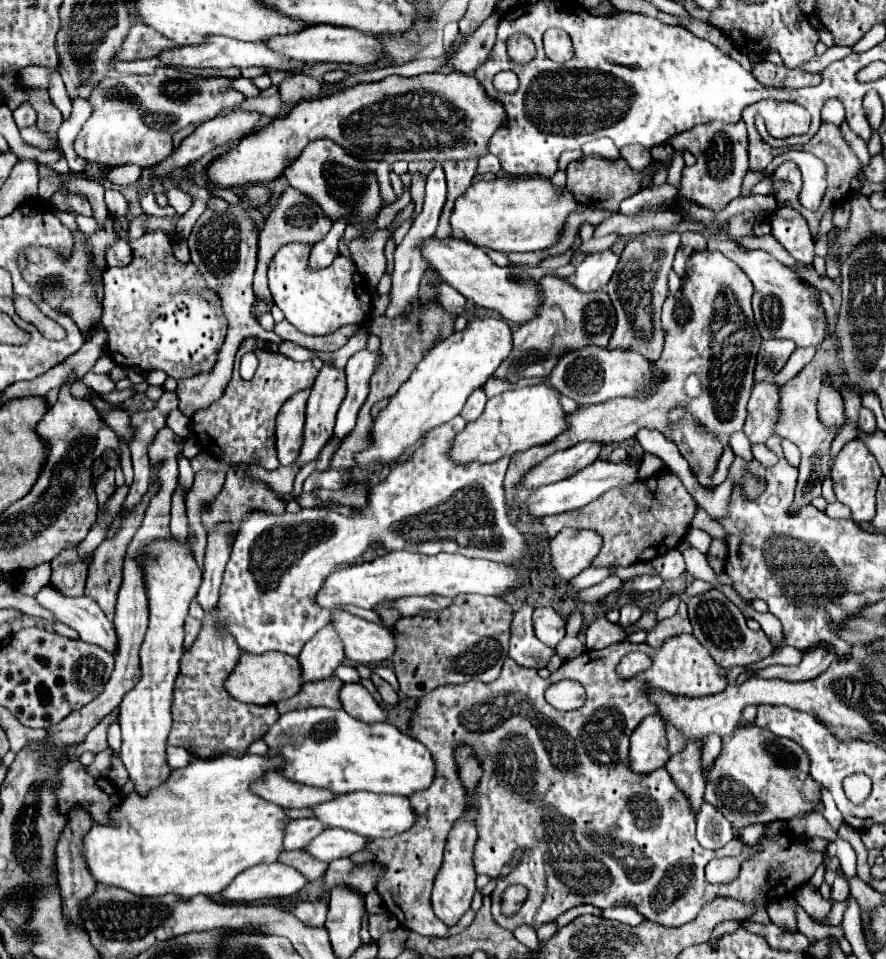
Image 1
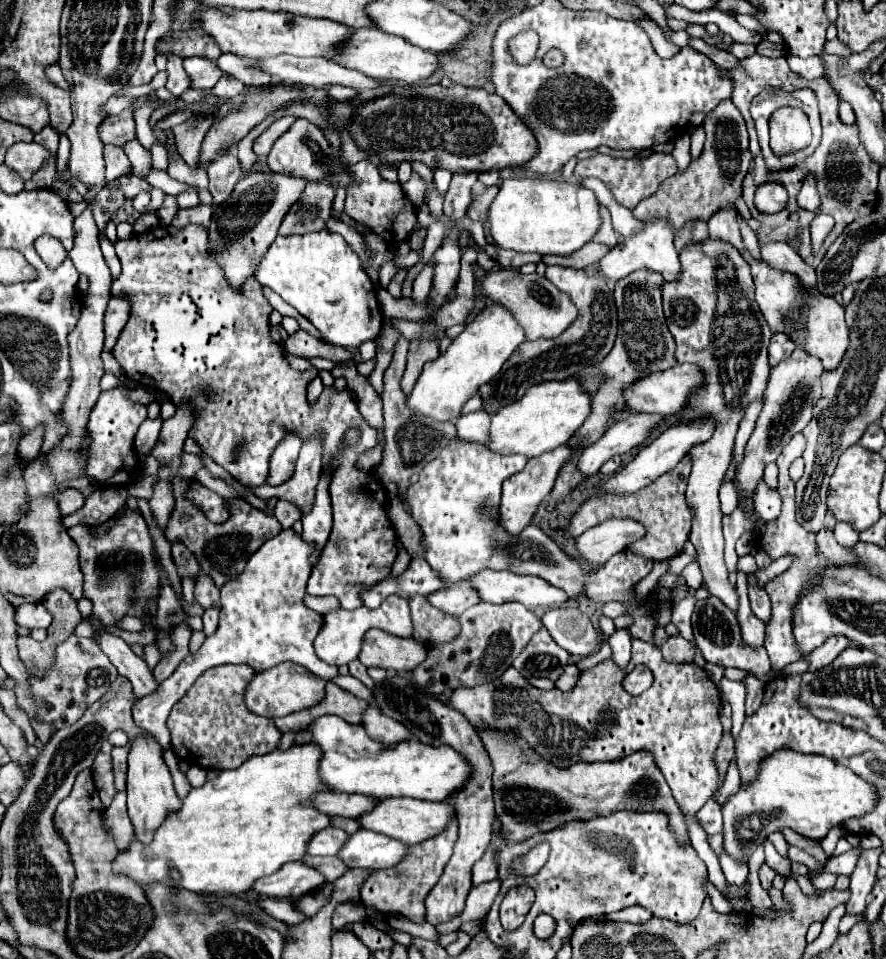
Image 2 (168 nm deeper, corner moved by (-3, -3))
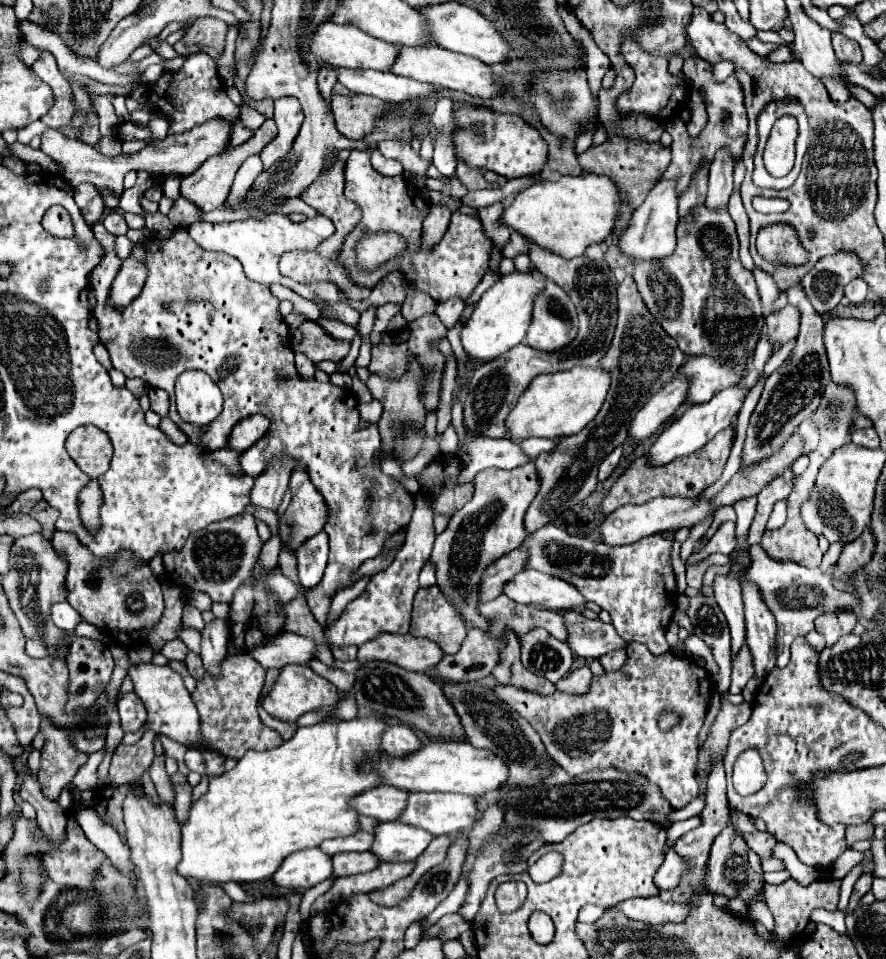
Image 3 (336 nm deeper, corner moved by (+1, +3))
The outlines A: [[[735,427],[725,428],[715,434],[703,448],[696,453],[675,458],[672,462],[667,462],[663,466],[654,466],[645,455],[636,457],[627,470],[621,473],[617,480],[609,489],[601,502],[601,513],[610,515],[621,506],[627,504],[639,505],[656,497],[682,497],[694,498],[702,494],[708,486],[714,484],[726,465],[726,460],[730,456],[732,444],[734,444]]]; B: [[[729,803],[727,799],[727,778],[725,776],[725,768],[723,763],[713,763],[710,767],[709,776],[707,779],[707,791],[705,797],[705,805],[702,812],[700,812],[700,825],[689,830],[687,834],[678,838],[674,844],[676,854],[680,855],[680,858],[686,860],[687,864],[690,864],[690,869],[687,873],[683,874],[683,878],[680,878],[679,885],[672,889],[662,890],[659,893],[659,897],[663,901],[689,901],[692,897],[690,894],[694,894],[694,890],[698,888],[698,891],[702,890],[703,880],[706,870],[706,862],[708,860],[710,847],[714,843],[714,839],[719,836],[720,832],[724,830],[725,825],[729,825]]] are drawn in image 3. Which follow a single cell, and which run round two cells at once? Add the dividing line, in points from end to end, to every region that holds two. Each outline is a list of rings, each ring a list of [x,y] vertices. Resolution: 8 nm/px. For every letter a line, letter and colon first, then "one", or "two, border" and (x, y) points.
A: one
B: one

